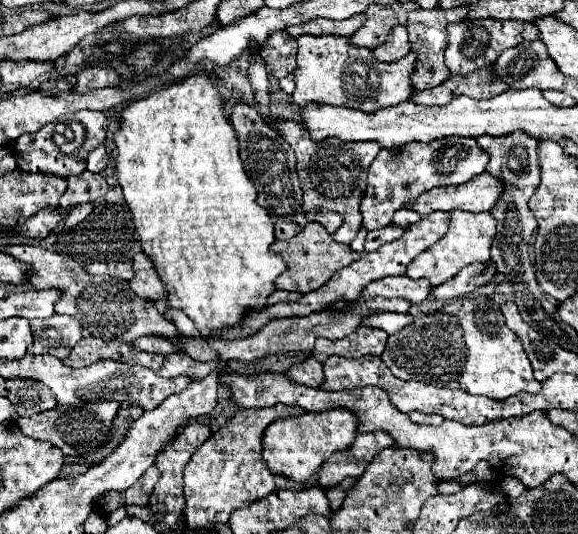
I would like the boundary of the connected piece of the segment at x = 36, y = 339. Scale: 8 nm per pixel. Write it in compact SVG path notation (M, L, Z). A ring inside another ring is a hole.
M55 314L47 320L31 320L31 332L31 354L51 354L57 358L65 358L81 340L81 324L73 320L73 316L61 314Z

